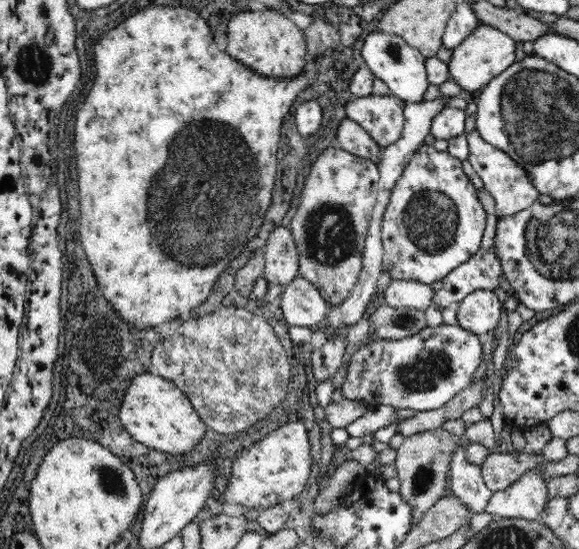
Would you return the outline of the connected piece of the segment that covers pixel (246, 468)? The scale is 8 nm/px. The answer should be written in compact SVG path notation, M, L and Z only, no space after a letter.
M289 422L263 440L253 444L249 450L241 450L231 466L229 484L221 496L223 504L241 504L247 510L267 510L271 506L281 506L281 502L299 498L305 482L311 474L311 444L307 430L301 422Z

